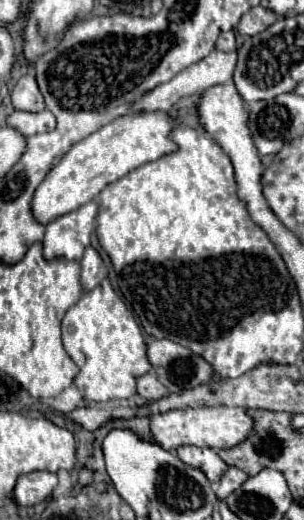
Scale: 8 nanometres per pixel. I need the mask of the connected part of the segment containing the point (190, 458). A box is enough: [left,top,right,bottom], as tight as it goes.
[177,446,227,482]

